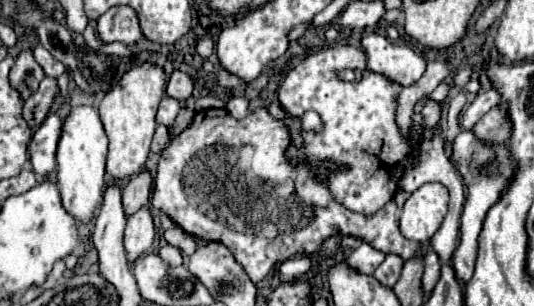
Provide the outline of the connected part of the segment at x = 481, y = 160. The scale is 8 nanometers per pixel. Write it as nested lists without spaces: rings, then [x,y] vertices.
[[[462,129],[454,139],[452,159],[454,159],[454,165],[458,167],[460,177],[468,185],[468,197],[466,197],[464,213],[460,219],[462,221],[460,245],[452,257],[456,277],[466,283],[466,281],[470,281],[470,277],[474,273],[474,261],[476,261],[476,249],[478,249],[476,239],[482,229],[482,219],[484,219],[486,211],[494,205],[494,199],[498,199],[498,191],[502,191],[502,187],[506,187],[506,179],[510,179],[510,155],[506,155],[504,145],[484,145],[482,141],[478,141],[472,135],[472,131]]]

